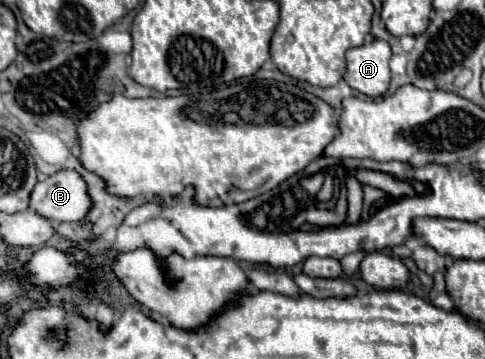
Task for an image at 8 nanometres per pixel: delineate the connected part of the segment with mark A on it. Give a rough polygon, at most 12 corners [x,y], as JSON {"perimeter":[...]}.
{"perimeter":[[391,47],[349,49],[345,81],[369,97],[387,91]]}

